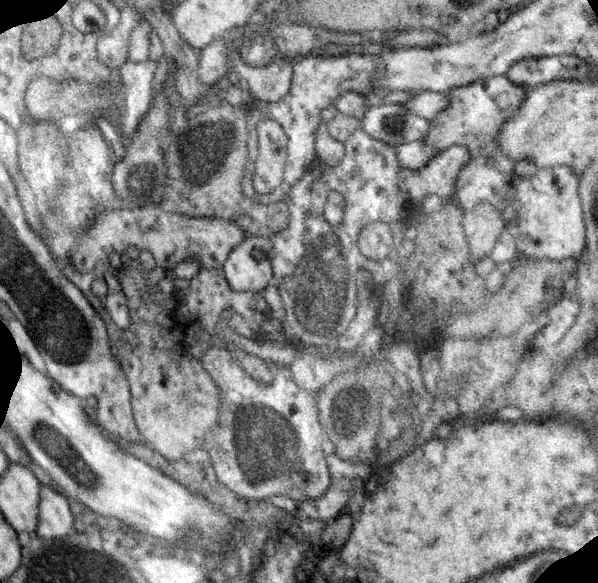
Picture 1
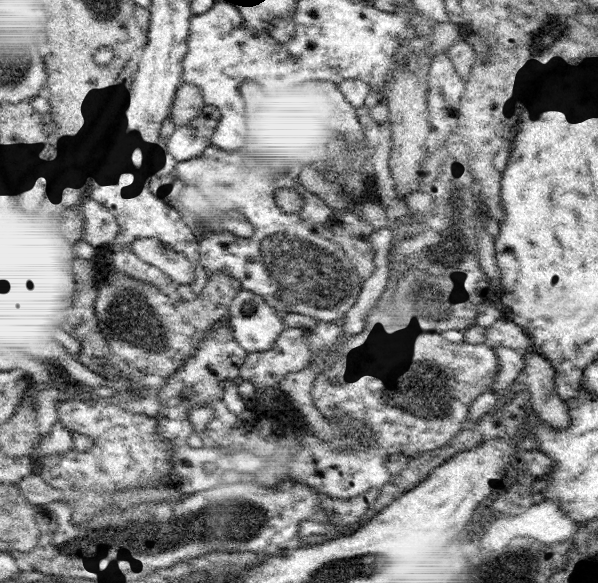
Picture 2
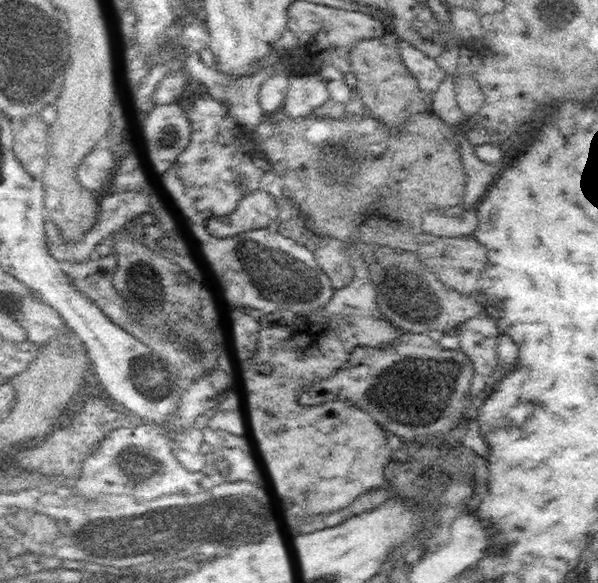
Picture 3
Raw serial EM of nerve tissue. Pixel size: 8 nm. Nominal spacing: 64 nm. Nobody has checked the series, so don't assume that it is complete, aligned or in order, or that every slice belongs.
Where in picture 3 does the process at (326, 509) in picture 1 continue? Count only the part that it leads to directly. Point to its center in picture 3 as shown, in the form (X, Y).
(479, 336)

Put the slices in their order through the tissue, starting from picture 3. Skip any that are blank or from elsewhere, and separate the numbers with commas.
3, 1, 2

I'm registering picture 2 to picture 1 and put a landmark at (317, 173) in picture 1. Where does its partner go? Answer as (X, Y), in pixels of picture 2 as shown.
(201, 223)

